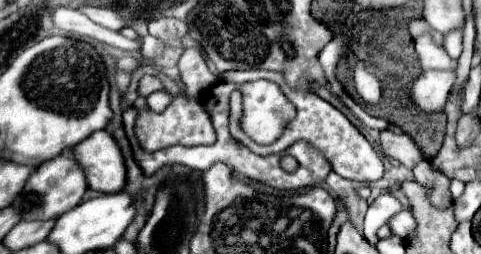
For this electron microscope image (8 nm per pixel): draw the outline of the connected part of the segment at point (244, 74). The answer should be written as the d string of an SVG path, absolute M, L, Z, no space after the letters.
M232 70L232 72L224 72L220 76L220 80L224 82L248 82L248 80L270 80L274 84L280 86L280 90L284 92L284 96L296 106L296 118L284 128L282 136L272 142L270 146L260 146L260 144L254 142L248 136L245 135L241 128L240 118L242 116L242 95L240 92L232 92L230 94L230 134L248 147L254 154L260 154L260 156L270 156L270 154L280 154L284 152L286 148L290 148L294 142L298 140L306 140L308 144L312 144L326 160L328 164L332 166L332 172L340 174L342 178L348 178L348 180L356 180L356 182L376 182L382 178L384 174L384 166L382 166L382 160L378 156L378 152L370 146L370 142L358 132L356 126L350 124L350 120L340 112L336 110L330 102L322 100L320 96L316 96L314 92L304 92L304 90L294 90L294 88L288 88L288 84L284 84L284 76L280 76L280 72L266 72L266 70Z

